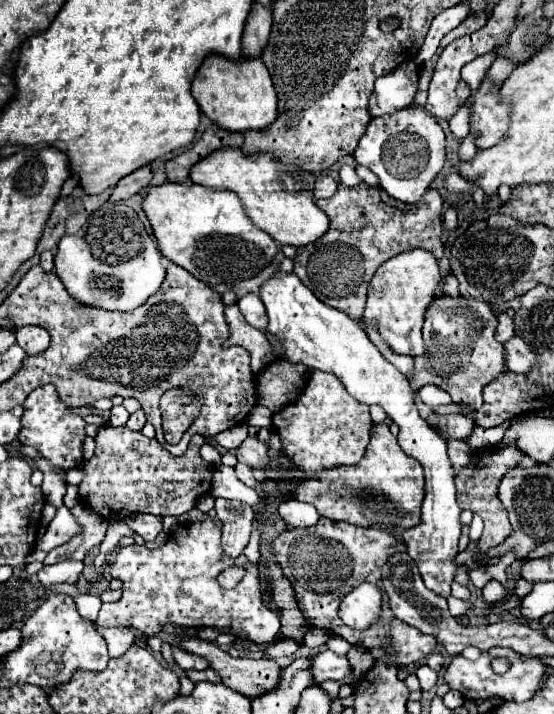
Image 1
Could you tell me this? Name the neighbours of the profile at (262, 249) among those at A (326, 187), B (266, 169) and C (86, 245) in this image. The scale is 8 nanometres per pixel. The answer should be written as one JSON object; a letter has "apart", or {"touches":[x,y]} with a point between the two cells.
{"A":"apart","B":{"touches":[242,208]},"C":{"touches":[159,250]}}

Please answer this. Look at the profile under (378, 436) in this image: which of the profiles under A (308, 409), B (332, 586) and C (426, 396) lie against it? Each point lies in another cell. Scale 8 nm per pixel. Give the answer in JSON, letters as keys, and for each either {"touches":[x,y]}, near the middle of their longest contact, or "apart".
{"A":{"touches":[330,467]},"B":{"touches":[350,523]},"C":"apart"}

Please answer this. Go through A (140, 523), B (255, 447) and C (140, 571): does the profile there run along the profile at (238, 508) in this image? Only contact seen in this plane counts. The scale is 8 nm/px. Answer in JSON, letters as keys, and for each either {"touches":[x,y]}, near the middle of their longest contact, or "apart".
{"A":"apart","B":"apart","C":{"touches":[222,548]}}

